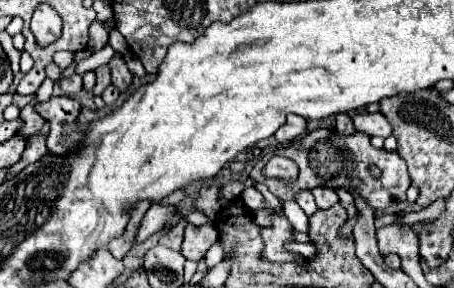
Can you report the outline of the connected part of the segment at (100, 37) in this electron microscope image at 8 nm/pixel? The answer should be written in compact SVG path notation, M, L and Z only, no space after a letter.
M95 20L89 28L89 50L91 52L101 50L107 44L107 38L109 38L109 32L103 28L103 22Z

